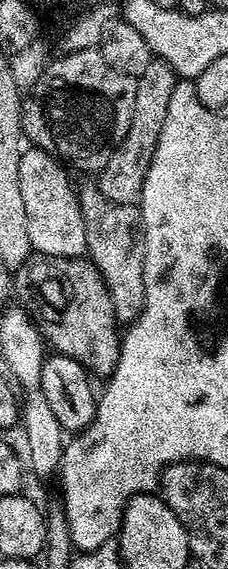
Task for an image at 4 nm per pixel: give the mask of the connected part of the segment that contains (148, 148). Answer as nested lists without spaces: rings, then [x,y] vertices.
[[[155,60],[147,64],[140,74],[135,88],[135,112],[131,116],[131,128],[127,128],[127,136],[111,152],[111,160],[107,160],[107,168],[99,171],[99,180],[95,185],[101,195],[115,204],[134,205],[143,192],[143,180],[147,180],[147,172],[151,168],[151,160],[155,156],[155,148],[159,144],[159,132],[163,132],[163,120],[167,116],[167,103],[171,100],[171,92],[178,82],[178,77],[166,62]]]

